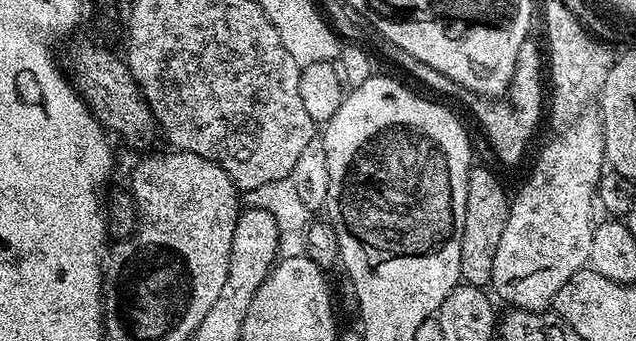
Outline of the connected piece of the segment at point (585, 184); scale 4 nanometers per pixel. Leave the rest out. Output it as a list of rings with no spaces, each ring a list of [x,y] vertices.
[[[581,119],[558,132],[558,137],[551,138],[542,147],[529,178],[521,185],[521,190],[512,194],[507,227],[503,227],[499,247],[495,251],[495,263],[491,267],[492,292],[498,298],[501,296],[506,301],[506,306],[514,309],[548,310],[559,287],[563,287],[563,283],[567,283],[571,275],[589,264],[595,228],[591,215],[591,199],[597,196],[597,184],[606,163],[601,126],[596,120],[587,120]]]

